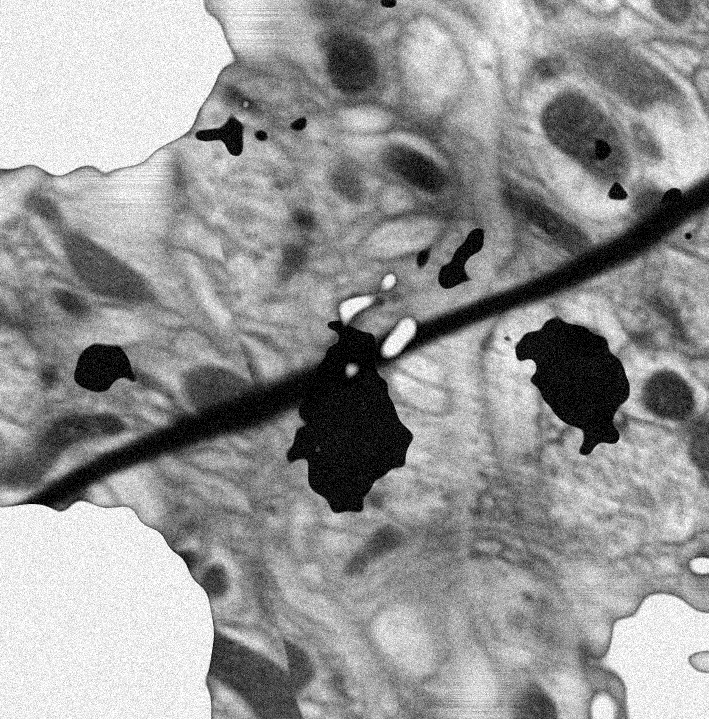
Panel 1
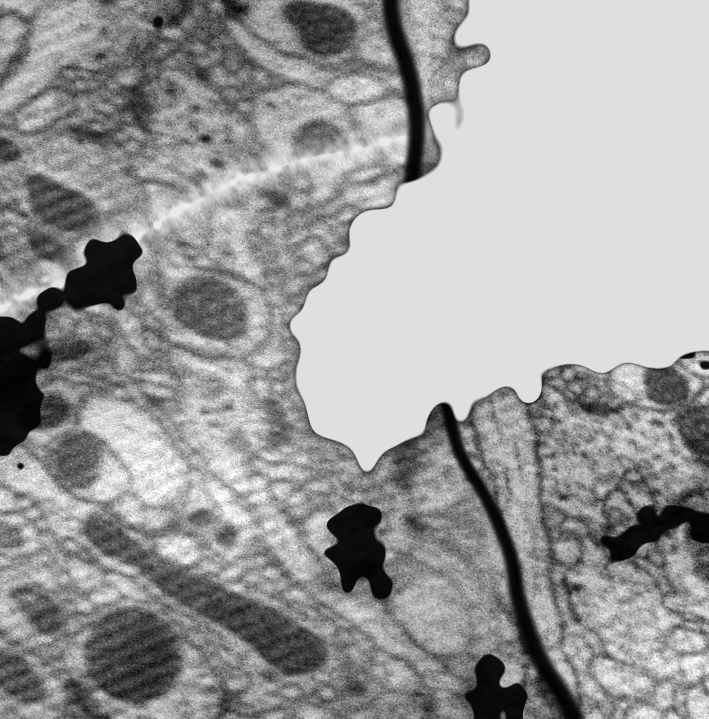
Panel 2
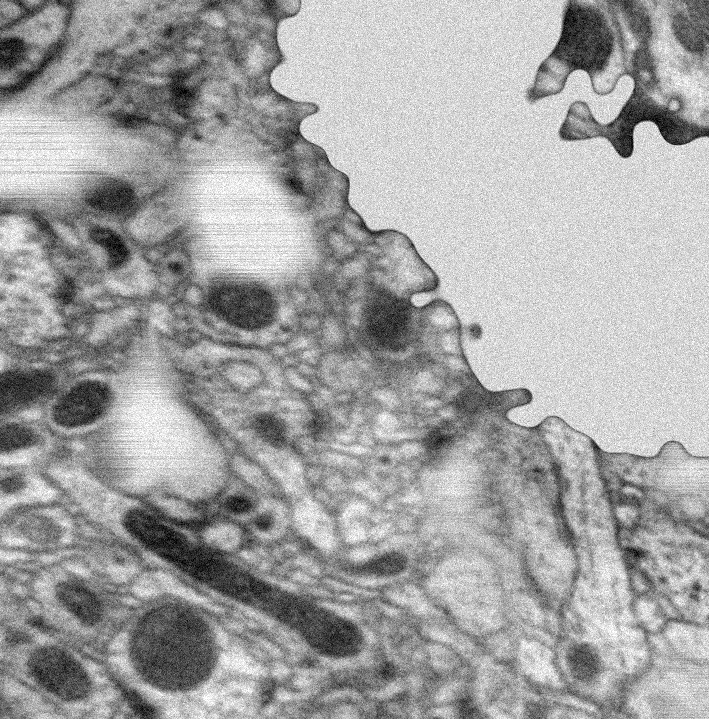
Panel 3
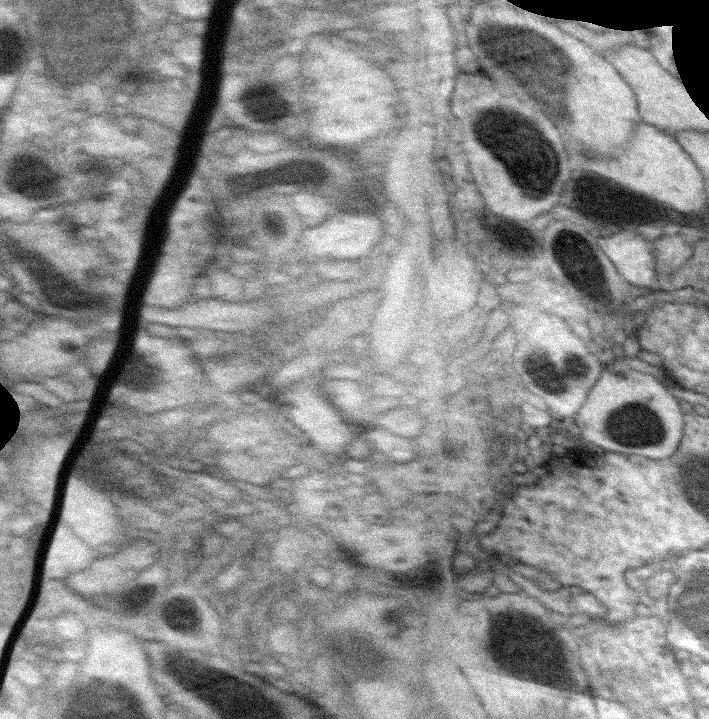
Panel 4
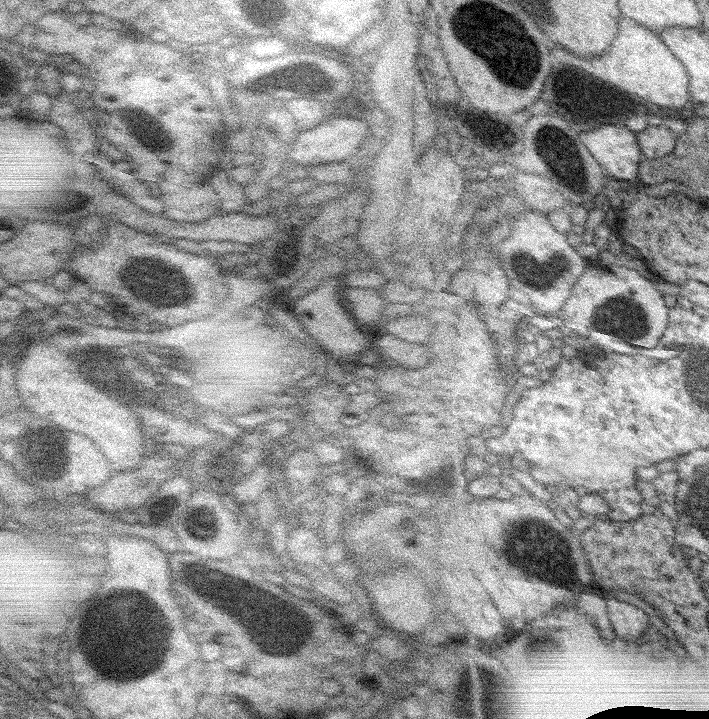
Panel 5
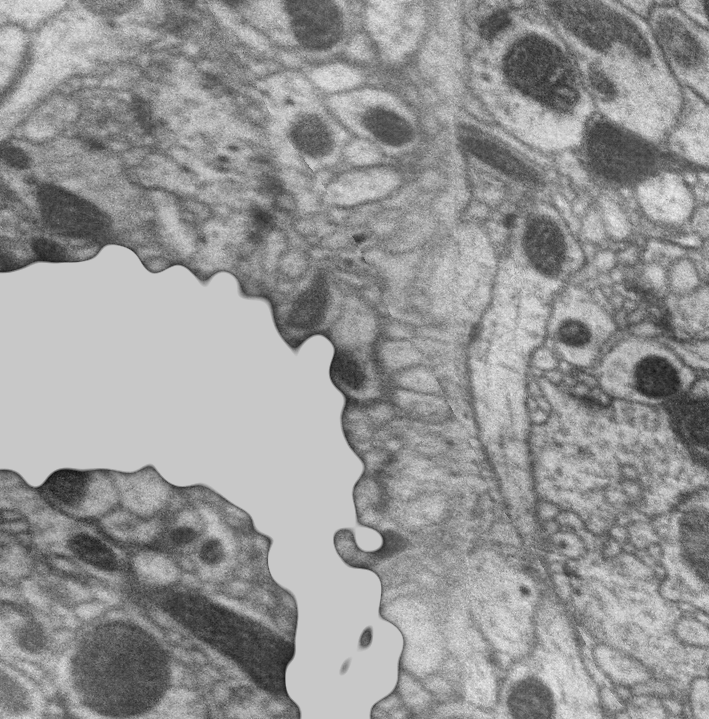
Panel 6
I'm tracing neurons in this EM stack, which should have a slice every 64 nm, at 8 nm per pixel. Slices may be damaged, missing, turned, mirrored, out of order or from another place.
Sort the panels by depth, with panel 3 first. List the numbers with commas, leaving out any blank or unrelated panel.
3, 2, 6, 1, 5, 4

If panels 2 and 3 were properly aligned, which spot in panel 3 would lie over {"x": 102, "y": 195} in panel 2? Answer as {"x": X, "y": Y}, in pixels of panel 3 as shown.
{"x": 146, "y": 180}

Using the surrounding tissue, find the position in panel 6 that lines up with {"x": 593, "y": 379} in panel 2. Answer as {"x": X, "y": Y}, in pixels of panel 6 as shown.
{"x": 587, "y": 370}

